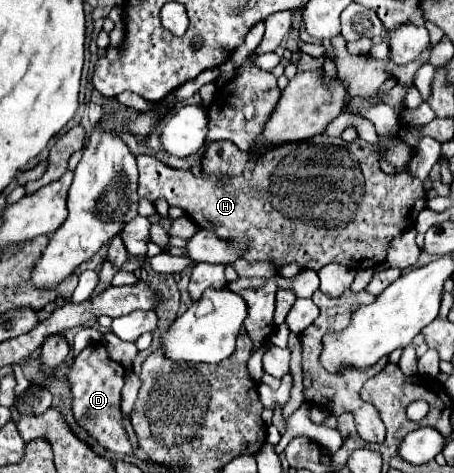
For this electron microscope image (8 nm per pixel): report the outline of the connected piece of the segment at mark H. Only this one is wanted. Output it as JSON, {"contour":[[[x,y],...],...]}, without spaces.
{"contour":[[[325,134],[321,136],[313,136],[311,140],[303,140],[303,142],[295,142],[295,144],[283,144],[283,146],[277,146],[277,148],[269,148],[267,152],[263,152],[259,158],[255,160],[249,160],[249,154],[241,152],[239,148],[235,148],[235,144],[227,142],[227,140],[217,140],[217,142],[209,142],[207,150],[205,150],[205,156],[203,156],[203,162],[201,162],[201,174],[199,176],[193,176],[189,174],[187,170],[175,170],[175,168],[169,168],[165,166],[163,162],[159,162],[155,156],[145,156],[145,154],[139,154],[137,156],[137,168],[139,168],[139,196],[141,198],[147,198],[151,202],[155,202],[157,198],[165,198],[169,202],[169,206],[177,206],[181,210],[185,210],[185,214],[199,226],[199,228],[205,228],[205,230],[211,230],[215,232],[219,238],[247,238],[249,240],[249,248],[245,252],[245,260],[271,260],[277,268],[289,264],[289,262],[295,262],[299,268],[307,268],[307,270],[319,270],[323,268],[325,264],[331,264],[331,262],[337,262],[337,264],[343,264],[351,270],[367,270],[367,268],[375,268],[377,264],[385,262],[385,256],[387,256],[387,248],[389,248],[389,242],[405,232],[405,230],[411,230],[415,226],[415,220],[417,220],[417,214],[427,208],[427,196],[425,196],[425,188],[423,188],[423,182],[419,178],[415,178],[411,172],[397,172],[397,174],[385,174],[381,168],[379,168],[379,152],[377,152],[377,146],[375,144],[369,144],[365,140],[355,140],[355,142],[343,142],[341,138],[329,138]]]}

